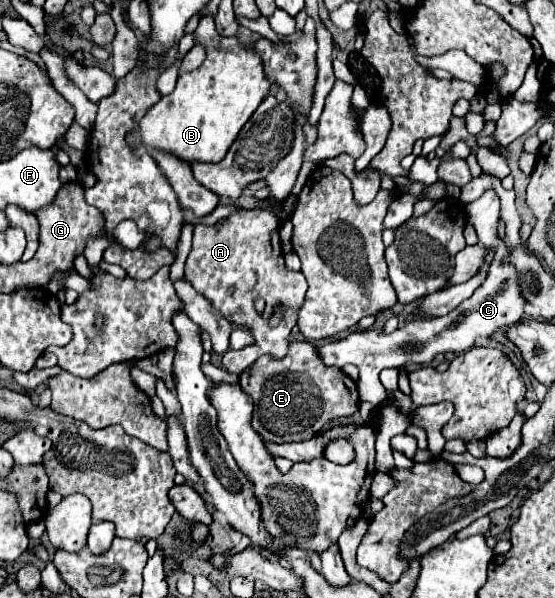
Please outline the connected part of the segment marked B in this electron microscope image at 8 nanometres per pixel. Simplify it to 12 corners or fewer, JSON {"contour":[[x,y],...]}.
{"contour":[[214,17],[202,65],[178,75],[128,137],[218,163],[270,81]]}

